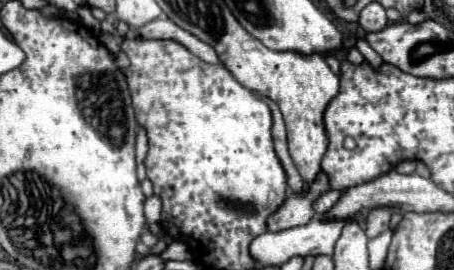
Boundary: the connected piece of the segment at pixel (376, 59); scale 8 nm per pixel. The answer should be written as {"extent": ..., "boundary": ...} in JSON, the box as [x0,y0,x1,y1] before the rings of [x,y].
{"extent":[355,39,383,67],"boundary":[[[357,39],[357,45],[355,45],[357,49],[359,49],[359,53],[373,65],[373,67],[379,67],[383,61],[381,61],[381,57],[369,47],[369,43],[365,41],[365,39]]]}

